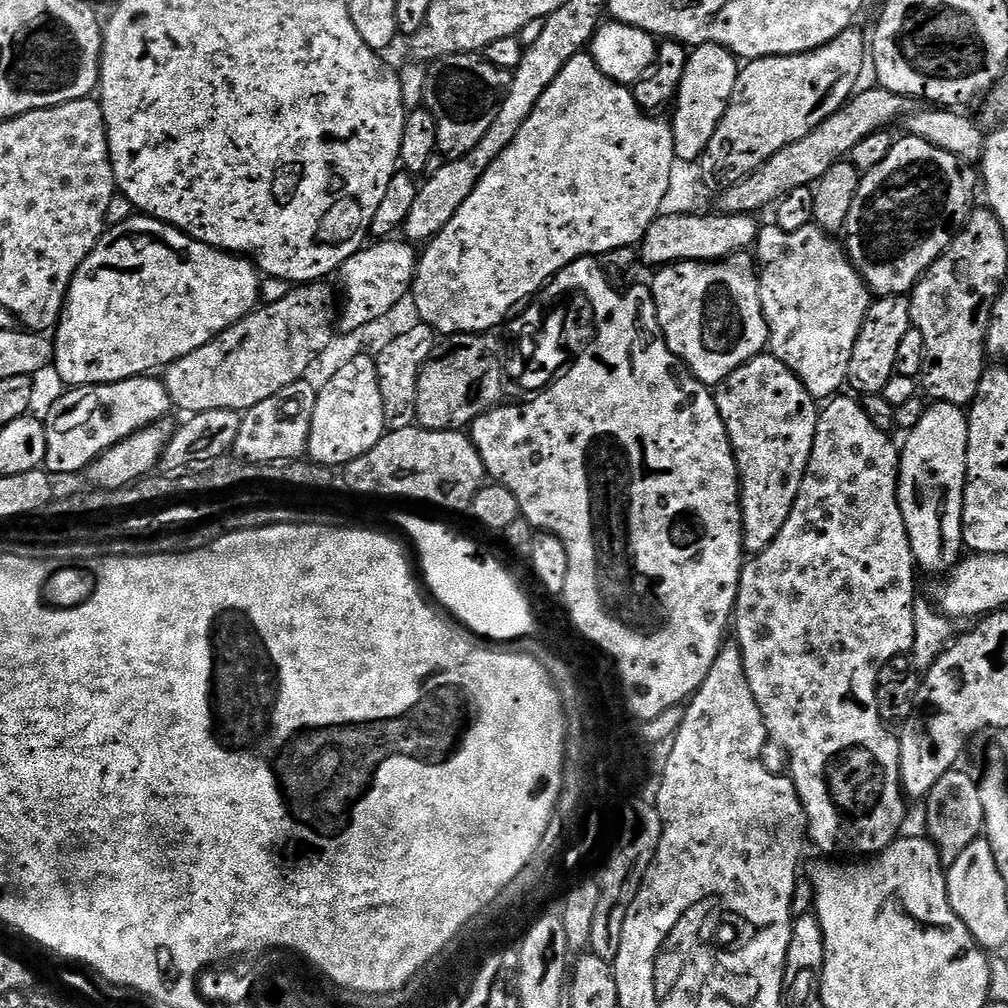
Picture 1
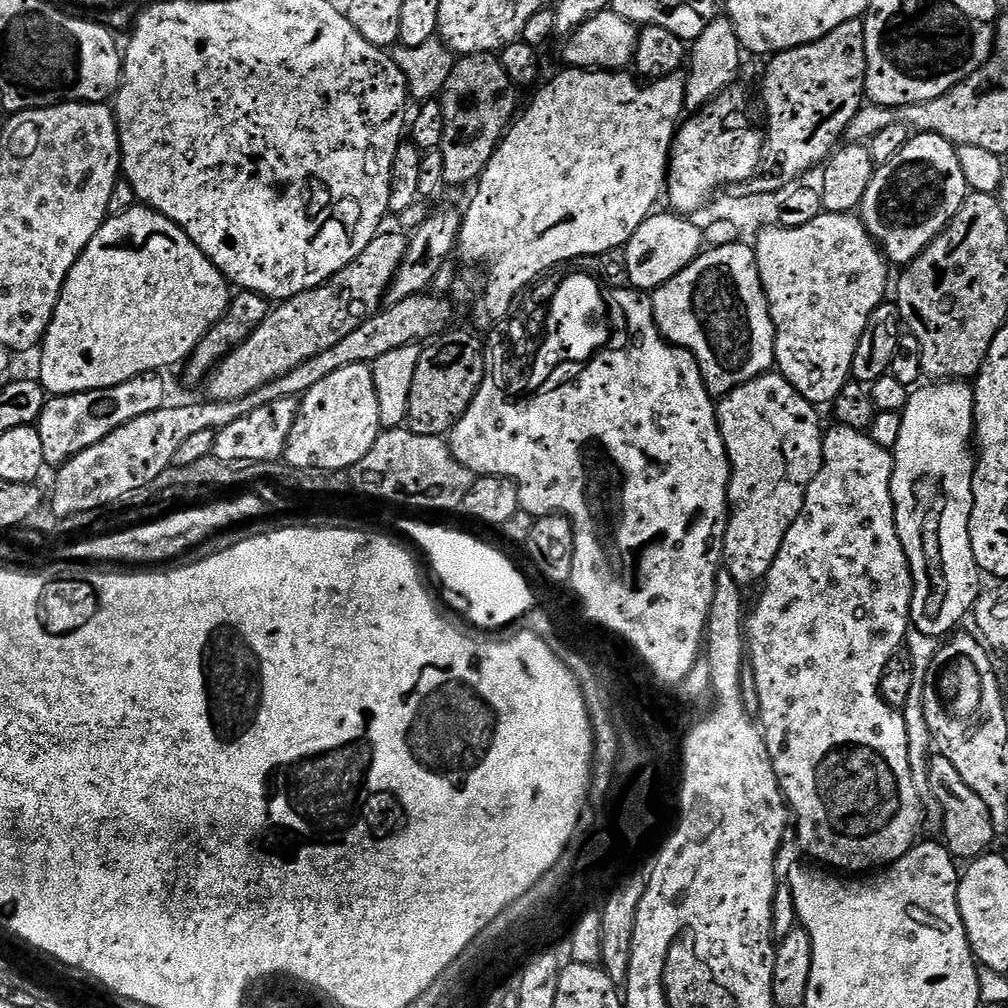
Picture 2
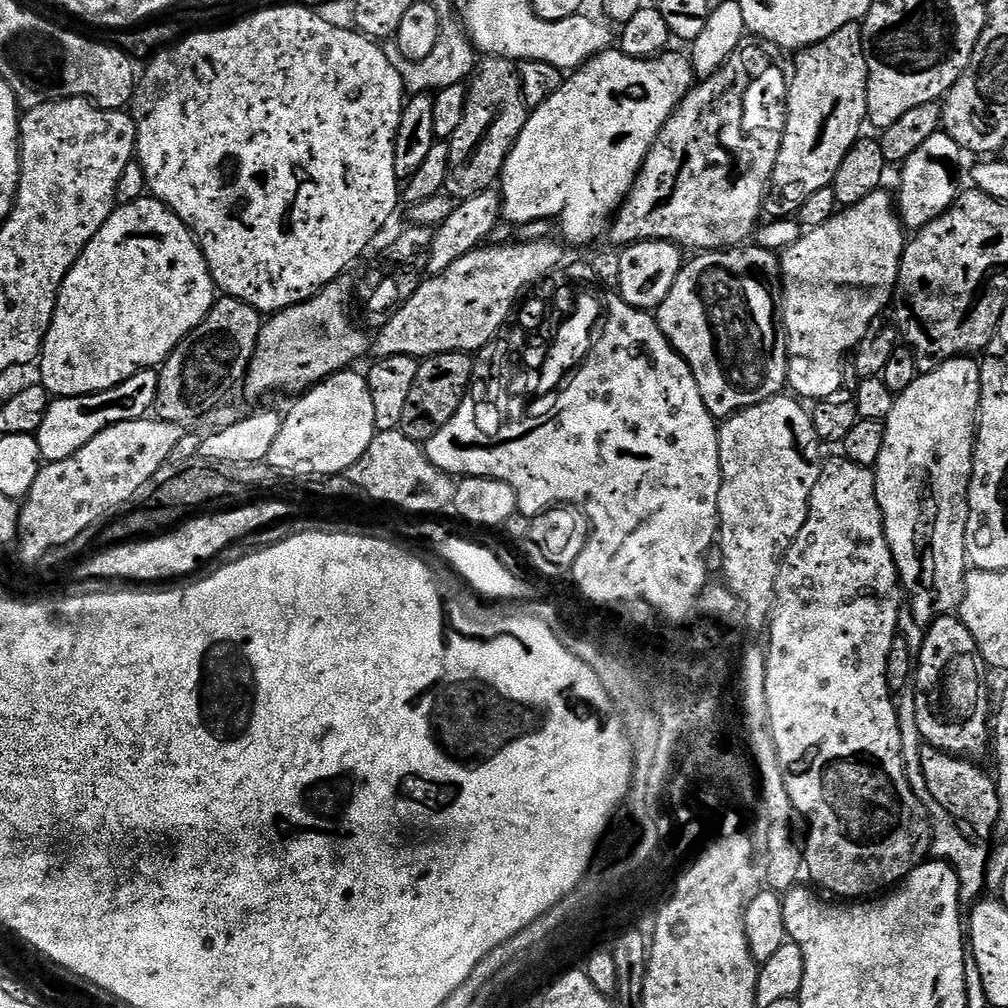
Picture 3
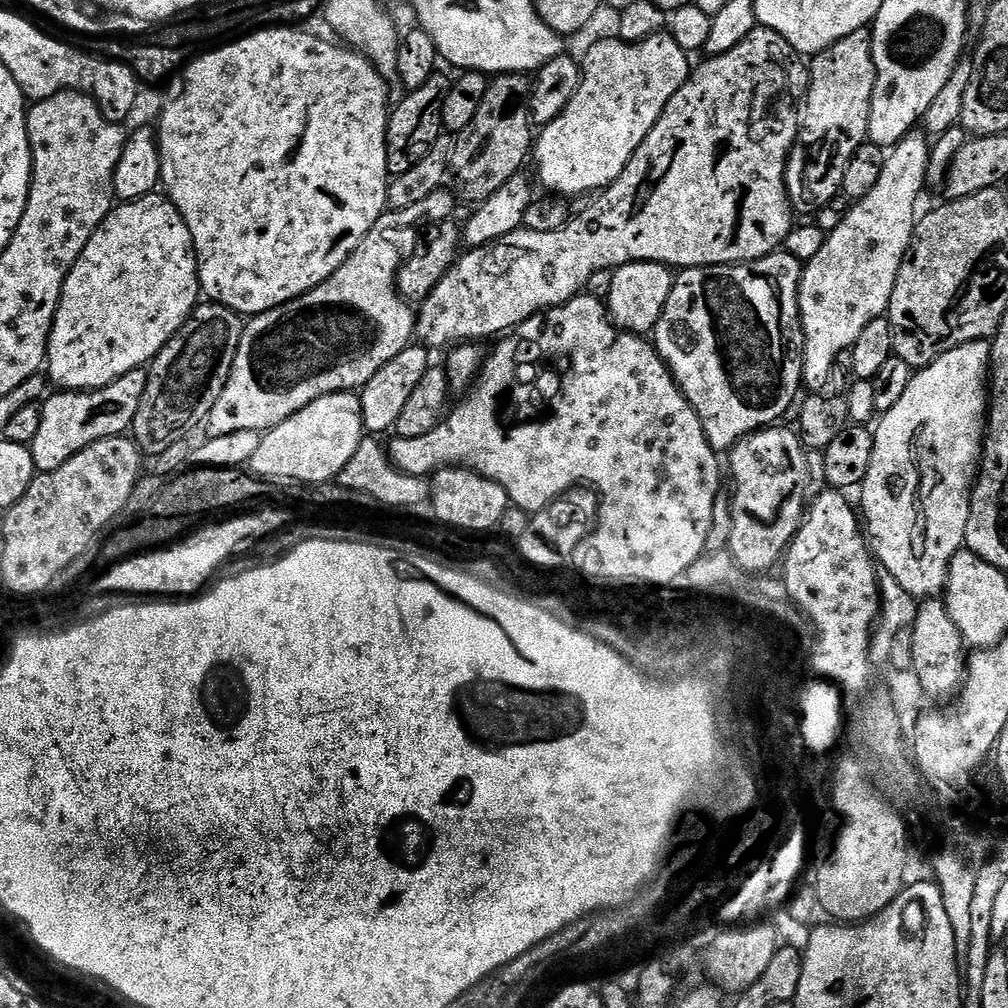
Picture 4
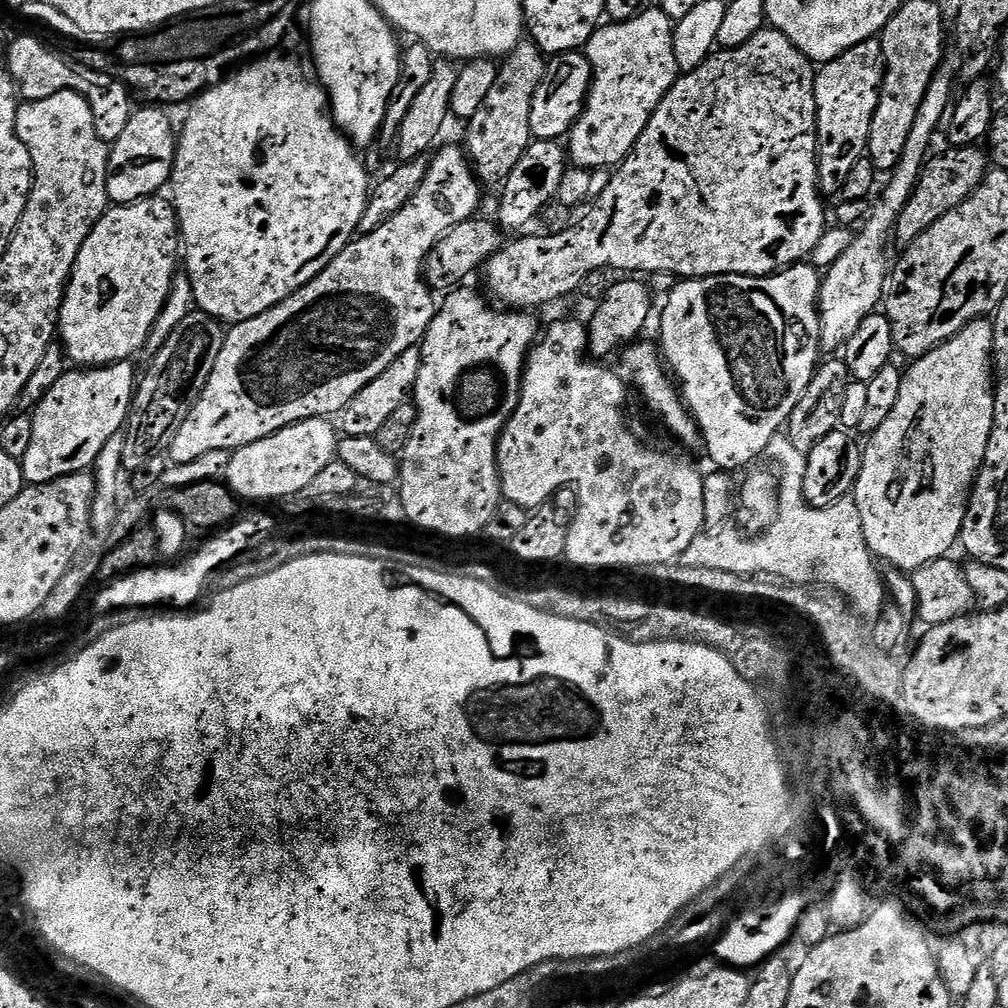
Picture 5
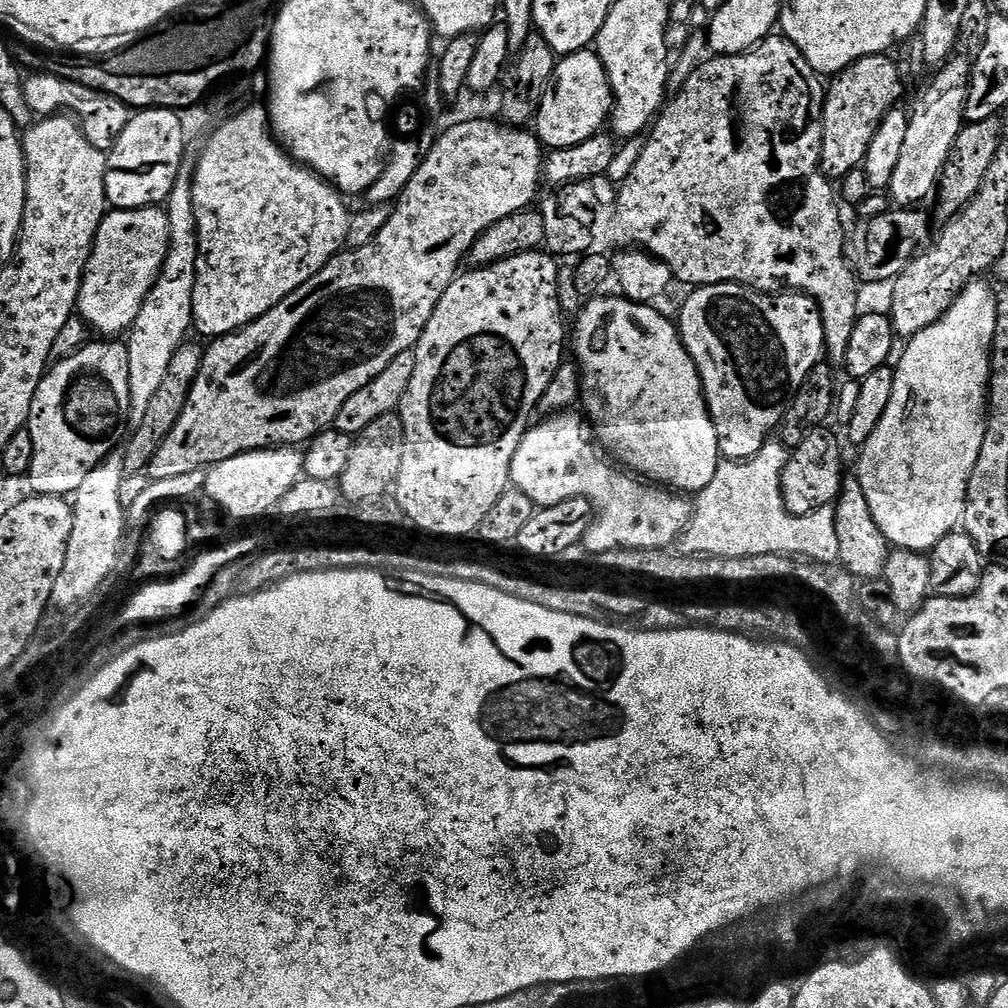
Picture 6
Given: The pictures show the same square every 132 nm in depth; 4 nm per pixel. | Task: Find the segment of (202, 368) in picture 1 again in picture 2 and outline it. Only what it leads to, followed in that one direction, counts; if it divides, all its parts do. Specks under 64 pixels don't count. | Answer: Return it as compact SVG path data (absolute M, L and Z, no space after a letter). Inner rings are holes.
M400 230L393 231L377 234L350 266L338 270L325 284L277 303L262 324L213 369L206 380L207 399L246 398L246 394L282 378L282 374L290 374L294 366L302 366L302 362L314 358L314 354L330 350L330 346L342 342L350 330L358 330L364 320L376 315L385 303L388 287L398 274L408 249L409 237Z

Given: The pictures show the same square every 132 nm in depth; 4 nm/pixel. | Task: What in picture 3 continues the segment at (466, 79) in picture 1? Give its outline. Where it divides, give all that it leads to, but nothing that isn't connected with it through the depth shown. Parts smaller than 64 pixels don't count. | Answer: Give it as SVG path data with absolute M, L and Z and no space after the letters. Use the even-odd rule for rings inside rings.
M485 55L466 84L466 115L454 130L449 146L449 170L443 191L456 200L474 198L488 188L496 188L506 158L518 142L528 121L528 108L523 98L523 82L517 61L501 56Z

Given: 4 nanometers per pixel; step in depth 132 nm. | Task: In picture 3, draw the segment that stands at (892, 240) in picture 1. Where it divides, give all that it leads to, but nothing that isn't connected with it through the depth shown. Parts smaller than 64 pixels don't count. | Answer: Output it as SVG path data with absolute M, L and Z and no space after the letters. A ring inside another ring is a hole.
M938 131L934 138L929 138L919 150L914 150L910 158L899 169L900 196L898 192L898 211L900 222L908 230L919 230L930 222L934 222L950 206L962 191L960 185L960 156L962 150L954 138L950 138L944 131Z

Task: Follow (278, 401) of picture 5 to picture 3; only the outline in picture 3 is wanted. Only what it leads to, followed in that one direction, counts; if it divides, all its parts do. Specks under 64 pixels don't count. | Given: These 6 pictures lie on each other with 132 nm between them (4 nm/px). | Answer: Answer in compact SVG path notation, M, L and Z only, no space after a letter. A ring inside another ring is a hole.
M345 274L339 280L331 280L322 291L309 298L306 302L290 306L281 312L271 313L263 321L261 333L258 334L257 346L247 372L242 379L244 392L252 400L260 400L271 392L296 392L303 394L314 384L327 380L336 372L342 372L353 367L355 360L360 360L370 352L370 336L367 336L358 325L352 321L352 296L354 300L354 280Z

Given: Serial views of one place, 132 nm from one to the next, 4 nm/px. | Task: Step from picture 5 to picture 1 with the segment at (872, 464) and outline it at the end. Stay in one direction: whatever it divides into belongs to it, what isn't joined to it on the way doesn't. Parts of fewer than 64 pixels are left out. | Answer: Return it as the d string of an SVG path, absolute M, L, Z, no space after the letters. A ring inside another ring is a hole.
M932 402L918 426L907 433L900 453L900 509L917 565L928 572L948 574L962 559L964 546L964 487L968 473L968 417L958 404Z

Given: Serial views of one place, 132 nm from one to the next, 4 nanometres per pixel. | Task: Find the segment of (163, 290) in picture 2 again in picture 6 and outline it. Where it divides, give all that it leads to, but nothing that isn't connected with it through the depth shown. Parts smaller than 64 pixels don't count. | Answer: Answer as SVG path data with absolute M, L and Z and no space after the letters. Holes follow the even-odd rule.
M163 207L118 208L105 215L98 226L98 234L80 283L80 296L76 299L78 314L88 323L89 329L96 331L97 328L100 334L108 338L119 337L119 332L124 334L131 329L134 318L138 318L138 310L142 310L142 302L146 302L154 282L160 276L169 242L170 222Z

